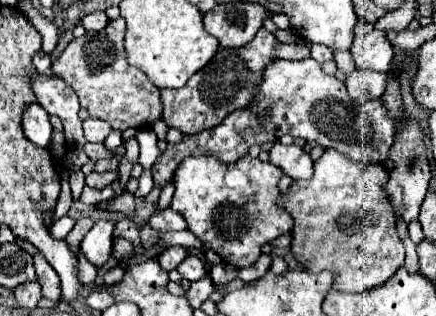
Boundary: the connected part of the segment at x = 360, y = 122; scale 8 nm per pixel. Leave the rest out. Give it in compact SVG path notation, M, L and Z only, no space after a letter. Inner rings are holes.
M274 60L264 68L262 82L256 86L256 94L246 108L234 110L222 124L210 130L184 136L178 144L168 144L152 164L154 184L164 188L186 156L210 154L220 162L236 162L240 156L248 154L250 146L276 142L284 134L316 142L322 148L336 148L352 160L388 162L396 130L380 100L358 104L348 96L344 82L324 74L316 60Z

